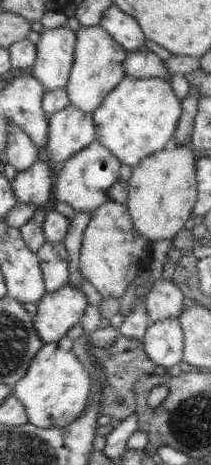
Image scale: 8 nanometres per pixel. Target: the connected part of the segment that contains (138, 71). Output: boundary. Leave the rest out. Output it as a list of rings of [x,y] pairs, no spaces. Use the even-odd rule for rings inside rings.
[[[143,47],[138,51],[129,52],[127,59],[123,60],[123,69],[127,77],[137,78],[170,78],[169,69],[163,60]]]

